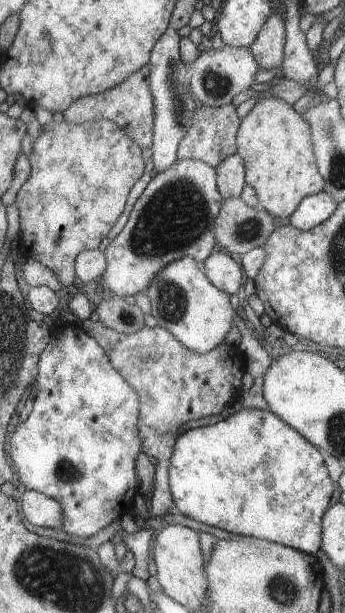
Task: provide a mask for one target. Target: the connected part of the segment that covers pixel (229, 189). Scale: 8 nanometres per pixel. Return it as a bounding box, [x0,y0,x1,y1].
[215,153,245,199]

